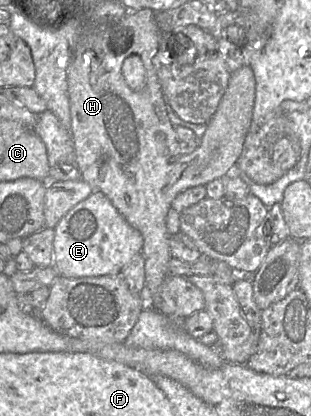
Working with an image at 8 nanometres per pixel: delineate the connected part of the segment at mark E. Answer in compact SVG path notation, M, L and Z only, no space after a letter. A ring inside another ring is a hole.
M94 190L85 200L70 209L54 227L53 267L58 274L66 278L115 276L130 262L132 257L141 252L143 237L129 225L100 191Z

